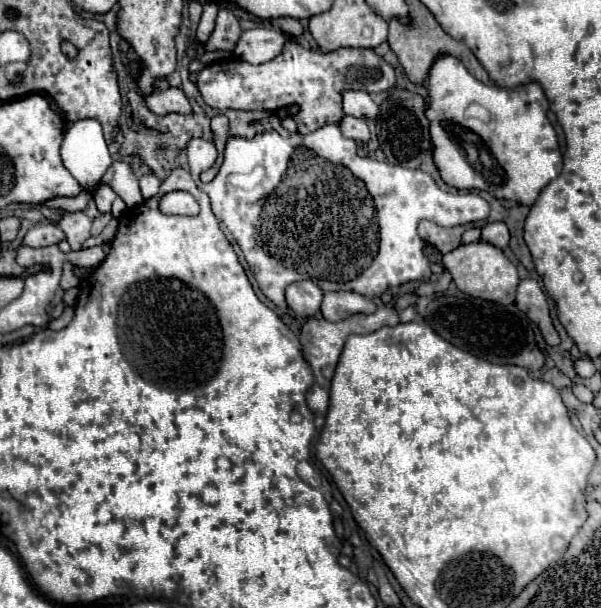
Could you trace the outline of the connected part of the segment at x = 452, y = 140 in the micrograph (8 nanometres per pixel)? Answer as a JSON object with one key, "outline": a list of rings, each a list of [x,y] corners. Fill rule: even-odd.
{"outline":[[[441,56],[435,60],[427,84],[427,118],[435,144],[435,164],[445,184],[459,190],[485,190],[495,198],[531,206],[539,192],[557,178],[563,168],[563,158],[557,134],[547,120],[547,98],[537,82],[515,90],[487,86],[471,76],[457,58]],[[473,102],[479,102],[491,112],[489,124],[463,118],[465,108]]]}

